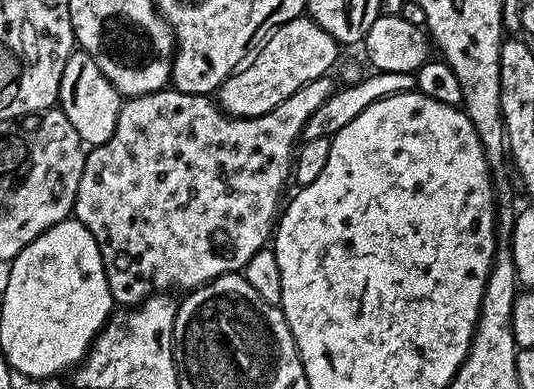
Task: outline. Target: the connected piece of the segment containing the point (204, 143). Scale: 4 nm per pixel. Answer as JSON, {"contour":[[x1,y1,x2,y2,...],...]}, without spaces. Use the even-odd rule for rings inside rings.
{"contour":[[327,74,300,86,300,90,296,90,292,98,280,102,276,110,272,110,266,116,254,116,251,120,227,116,210,96,184,94,177,90,153,92,147,96,132,96,123,103,120,114,116,118,116,130,112,130,112,138,108,138,108,142,103,144,93,145,87,151,84,174,80,178,72,213,73,219,80,221,96,238,115,305,137,306,144,303,149,296,166,294,174,290,170,288,193,290,218,276,227,276,230,272,241,273,245,269,248,258,252,258,252,254,267,247,276,228,280,205,283,203,282,191,286,188,286,180,288,184,292,176,292,161,302,140,302,131,310,115,336,90,336,80,334,84,332,77,333,75]]}

